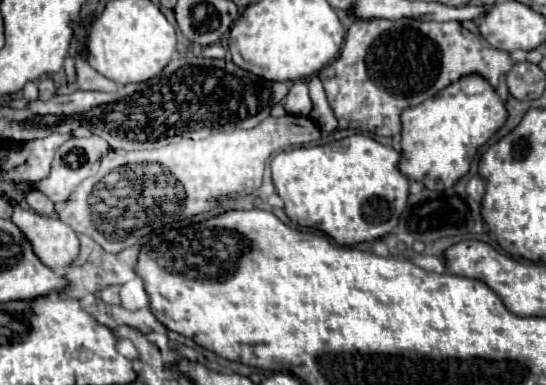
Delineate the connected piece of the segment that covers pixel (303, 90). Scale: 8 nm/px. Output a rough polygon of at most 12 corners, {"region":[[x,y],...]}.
{"region":[[304,80],[292,84],[284,108],[308,116],[312,100]]}

